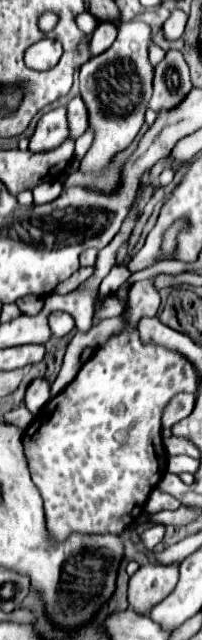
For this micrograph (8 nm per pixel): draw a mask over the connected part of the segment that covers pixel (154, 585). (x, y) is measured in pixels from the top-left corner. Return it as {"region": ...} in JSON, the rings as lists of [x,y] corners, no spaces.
{"region":[[[145,565],[129,579],[129,607],[145,615],[157,603],[161,603],[177,585],[179,569],[175,565]]]}

